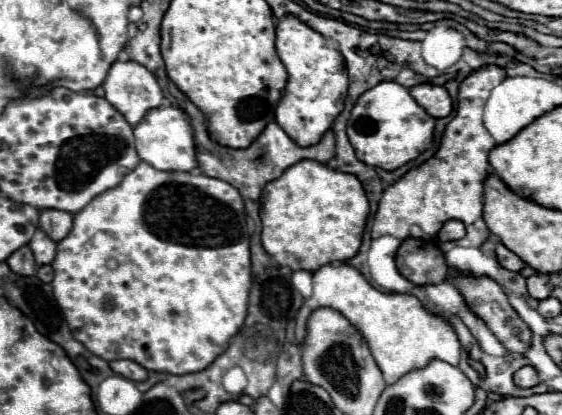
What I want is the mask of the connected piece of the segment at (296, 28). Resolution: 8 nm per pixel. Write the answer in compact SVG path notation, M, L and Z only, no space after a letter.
M295 16L279 18L275 30L277 30L277 54L289 74L287 86L283 88L283 96L275 112L275 120L299 146L317 144L343 110L349 84L345 60L337 48L327 46L325 38L319 32L307 28L307 24L303 24Z

